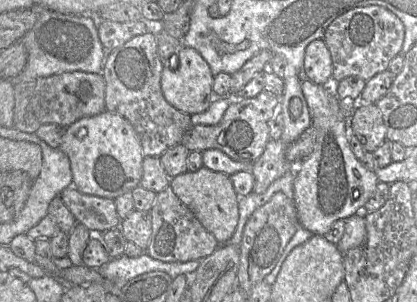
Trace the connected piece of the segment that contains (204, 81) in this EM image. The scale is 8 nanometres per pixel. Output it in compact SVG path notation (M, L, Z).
M182 45L177 51L179 64L177 69L163 65L161 73L161 90L166 101L177 110L192 115L205 111L215 98L213 79L209 64L201 54L192 47Z

